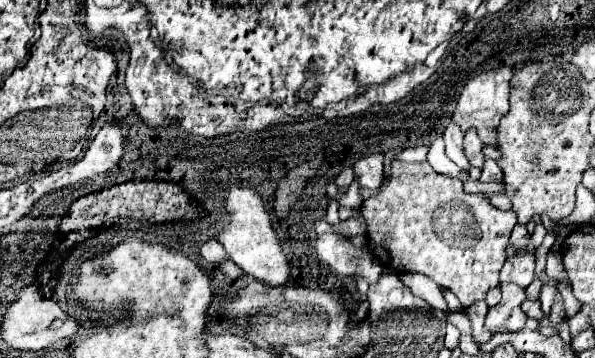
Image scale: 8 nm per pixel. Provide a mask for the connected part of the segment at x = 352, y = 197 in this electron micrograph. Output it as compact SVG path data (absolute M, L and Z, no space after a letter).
M352 181L348 191L343 196L339 196L339 203L341 207L356 208L363 203L363 198L359 193L358 182Z

